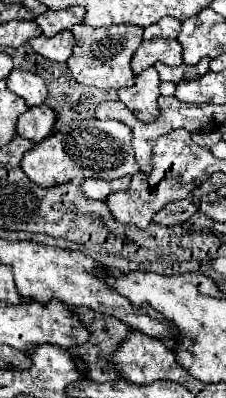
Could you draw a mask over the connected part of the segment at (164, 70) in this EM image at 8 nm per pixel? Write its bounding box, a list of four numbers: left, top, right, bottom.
[155,57,209,83]

